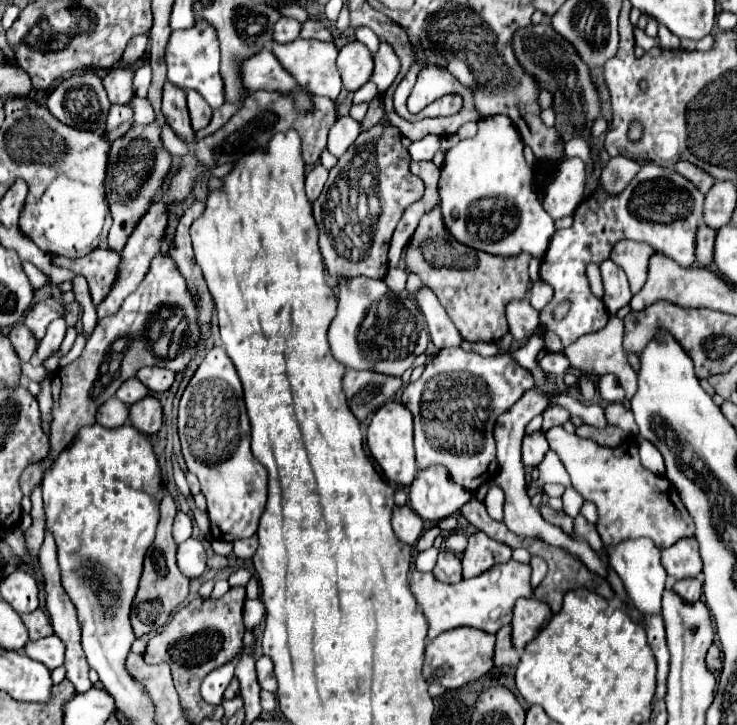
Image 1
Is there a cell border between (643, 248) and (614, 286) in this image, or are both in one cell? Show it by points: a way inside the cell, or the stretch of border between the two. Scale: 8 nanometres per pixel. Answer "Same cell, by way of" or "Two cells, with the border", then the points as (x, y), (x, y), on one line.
Two cells, with the border (610, 258), (611, 261), (614, 261), (619, 267), (623, 268), (623, 271), (627, 276), (632, 294)

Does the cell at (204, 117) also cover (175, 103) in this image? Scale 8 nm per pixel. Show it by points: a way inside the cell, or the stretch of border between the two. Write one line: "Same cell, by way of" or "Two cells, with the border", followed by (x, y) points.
Two cells, with the border (186, 90), (186, 102), (188, 112), (190, 115), (191, 127), (194, 129), (194, 132)

